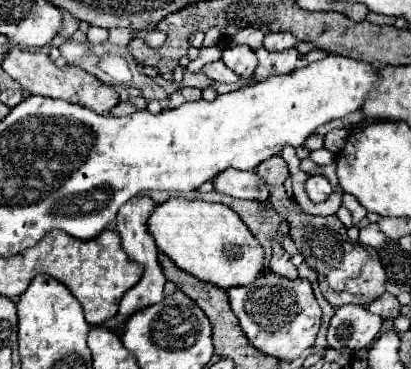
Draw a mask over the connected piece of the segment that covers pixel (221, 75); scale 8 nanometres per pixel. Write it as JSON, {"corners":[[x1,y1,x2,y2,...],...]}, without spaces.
{"corners":[[222,60,206,64,204,70,208,70,210,78,216,80,216,82,226,82,226,84,236,84,236,82,242,82,242,84,254,84,254,80,240,80,232,70,228,70,228,68,224,66]]}

